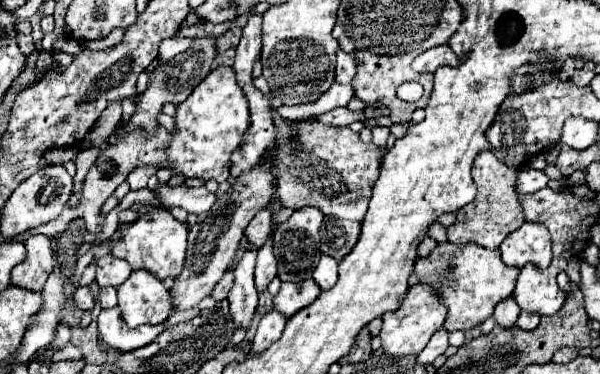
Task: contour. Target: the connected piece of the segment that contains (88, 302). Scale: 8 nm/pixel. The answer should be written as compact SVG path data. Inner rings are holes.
M81 287L81 289L77 289L77 291L73 293L73 299L75 299L77 307L83 309L83 311L89 311L89 309L95 307L95 299L93 299L89 287Z

